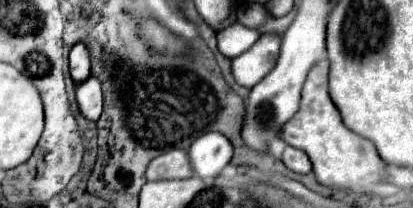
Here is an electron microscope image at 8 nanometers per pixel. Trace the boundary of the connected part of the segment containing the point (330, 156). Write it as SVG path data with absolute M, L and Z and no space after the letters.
M320 60L312 66L308 72L308 78L302 88L302 100L300 100L300 110L294 114L294 118L282 128L280 138L294 146L302 148L312 166L316 180L328 188L344 188L352 190L356 186L366 188L372 184L382 182L382 172L384 172L384 162L376 152L376 146L368 142L366 138L354 134L348 130L336 110L336 106L330 100L328 94L328 60Z

